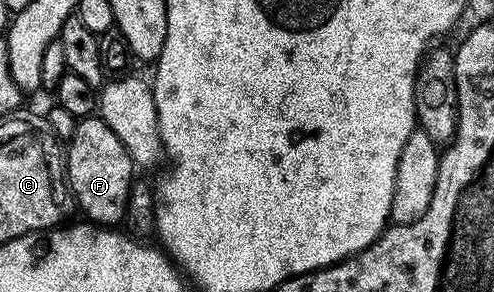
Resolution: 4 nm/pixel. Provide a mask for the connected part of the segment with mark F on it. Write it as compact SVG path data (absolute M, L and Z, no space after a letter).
M91 117L75 122L74 136L68 140L64 151L64 166L77 210L82 210L89 222L114 227L125 220L130 186L136 181L136 168L132 157L128 157L128 149L120 145L120 137L108 129L102 118Z

